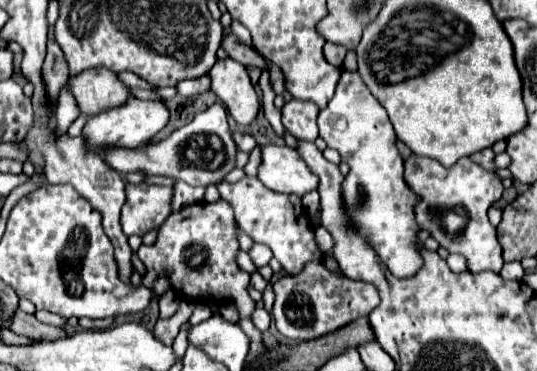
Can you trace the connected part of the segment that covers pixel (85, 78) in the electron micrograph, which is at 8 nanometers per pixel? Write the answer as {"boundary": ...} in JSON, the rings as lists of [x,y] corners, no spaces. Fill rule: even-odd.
{"boundary":[[[88,68],[68,78],[68,88],[82,114],[96,116],[104,110],[124,104],[130,98],[128,88],[108,68]]]}

